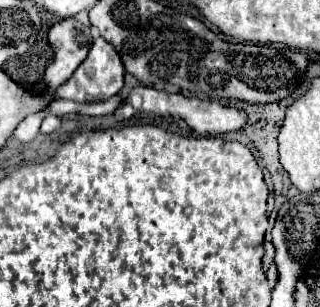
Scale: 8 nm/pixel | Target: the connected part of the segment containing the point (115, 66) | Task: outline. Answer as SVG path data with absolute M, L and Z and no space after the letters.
M97 37L95 43L89 49L87 59L77 67L77 71L71 75L71 79L67 79L67 83L57 87L57 97L63 99L73 99L79 103L87 103L87 101L107 101L109 97L117 95L123 87L123 63L119 53L113 49L111 43L107 43L103 37Z

